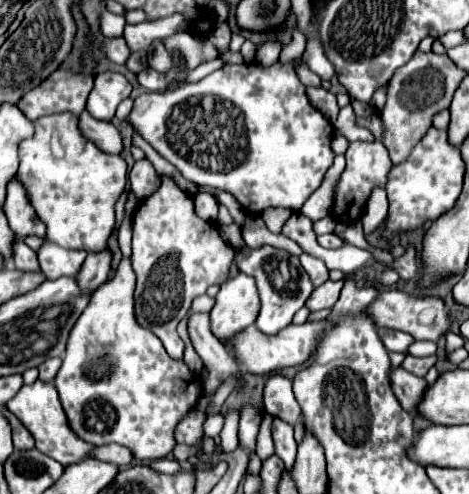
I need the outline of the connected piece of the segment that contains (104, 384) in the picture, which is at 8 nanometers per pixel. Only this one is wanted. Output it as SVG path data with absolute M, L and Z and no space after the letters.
M124 257L114 275L92 293L88 307L70 331L64 363L54 377L54 385L58 389L68 423L80 439L94 445L118 443L128 447L134 459L154 461L164 459L176 447L176 425L192 409L196 409L202 397L202 377L192 371L184 359L170 359L160 339L140 327L140 323L134 319L134 283L136 275L130 267L130 257Z

